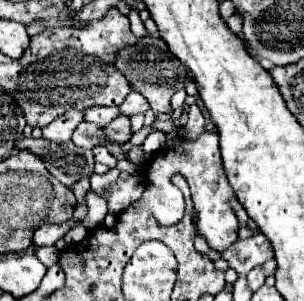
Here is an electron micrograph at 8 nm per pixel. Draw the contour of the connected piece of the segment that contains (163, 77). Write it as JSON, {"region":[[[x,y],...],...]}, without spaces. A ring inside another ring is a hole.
{"region":[[[141,38],[131,48],[123,48],[115,60],[115,66],[123,76],[131,82],[133,90],[139,90],[151,104],[155,114],[169,114],[171,112],[171,96],[181,90],[187,82],[187,68],[169,52],[167,44],[161,38]]]}

